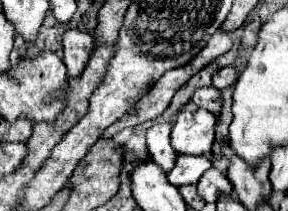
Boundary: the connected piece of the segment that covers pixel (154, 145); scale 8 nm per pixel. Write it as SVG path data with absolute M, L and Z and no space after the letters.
M161 122L155 124L147 130L147 150L151 154L151 158L167 172L169 166L173 166L173 156L177 156L173 152L171 146L171 124L169 122Z

